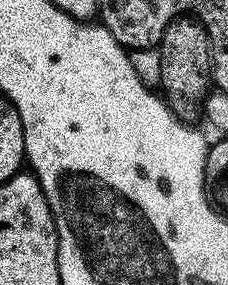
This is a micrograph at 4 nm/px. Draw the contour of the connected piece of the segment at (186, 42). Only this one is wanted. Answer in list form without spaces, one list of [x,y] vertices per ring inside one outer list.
[[[191,16],[174,19],[164,29],[158,49],[161,56],[159,89],[165,90],[163,93],[166,95],[171,109],[179,117],[185,120],[191,119],[191,114],[195,112],[196,108],[198,110],[198,104],[205,101],[210,90],[210,51],[208,34],[204,30],[204,25]]]

